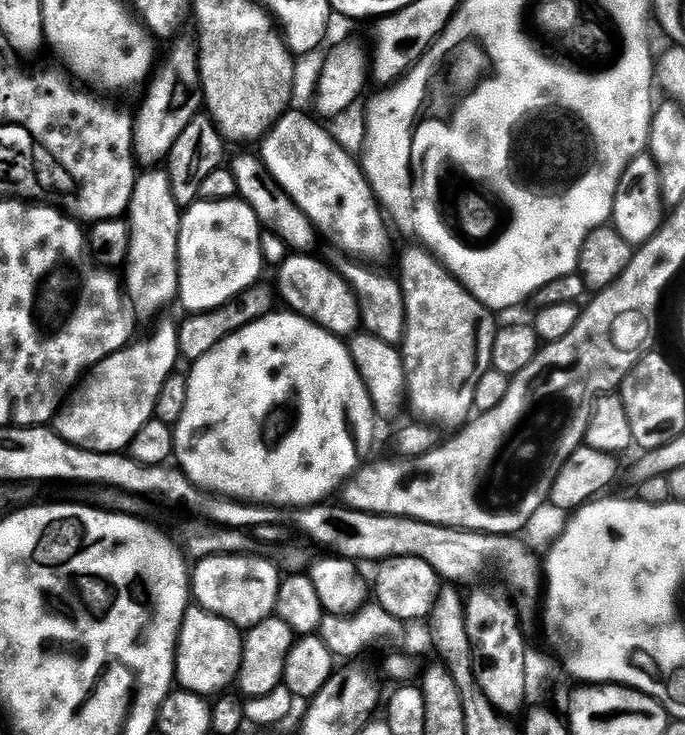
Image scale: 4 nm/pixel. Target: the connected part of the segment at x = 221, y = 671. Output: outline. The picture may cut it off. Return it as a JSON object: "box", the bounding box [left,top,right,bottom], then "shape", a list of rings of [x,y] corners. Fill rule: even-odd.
{"box":[174,606,241,694],"shape":[[[199,606],[185,607],[184,616],[180,619],[180,630],[176,637],[176,647],[174,649],[174,680],[181,689],[209,694],[220,684],[220,679],[233,671],[234,665],[241,659],[240,656],[240,632],[237,625],[231,624],[226,618],[218,614],[208,612]]]}

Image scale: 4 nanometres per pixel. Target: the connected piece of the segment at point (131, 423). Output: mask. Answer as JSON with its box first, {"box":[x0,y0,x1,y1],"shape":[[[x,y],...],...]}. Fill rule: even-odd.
{"box":[54,350,168,452],"shape":[[[112,350],[99,361],[104,367],[104,374],[106,374],[104,394],[110,392],[110,396],[82,396],[80,400],[76,400],[76,404],[72,408],[70,408],[70,402],[74,402],[72,395],[63,401],[62,407],[54,417],[54,430],[62,439],[68,440],[77,448],[87,448],[100,452],[120,452],[131,445],[130,434],[138,435],[143,424],[154,416],[157,402],[154,396],[158,396],[162,392],[162,386],[168,377],[167,374],[148,374],[148,372],[152,372],[152,370],[148,370],[148,364],[144,364],[140,358],[136,362],[138,352],[140,350],[126,351],[126,354],[117,354],[116,352],[116,358],[114,358],[114,350]]]}

